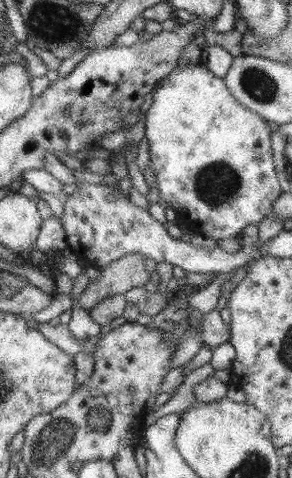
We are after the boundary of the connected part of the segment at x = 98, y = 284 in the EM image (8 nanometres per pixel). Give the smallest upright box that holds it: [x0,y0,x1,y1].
[75,254,156,312]

